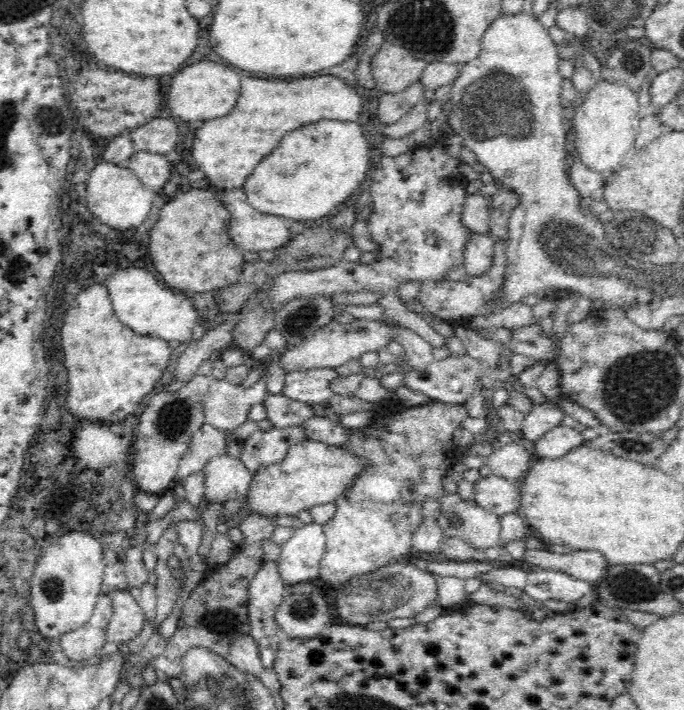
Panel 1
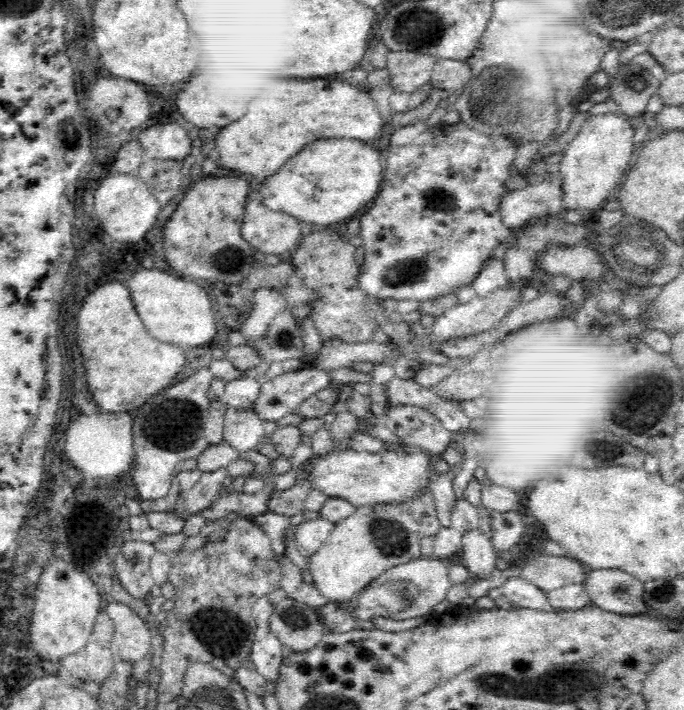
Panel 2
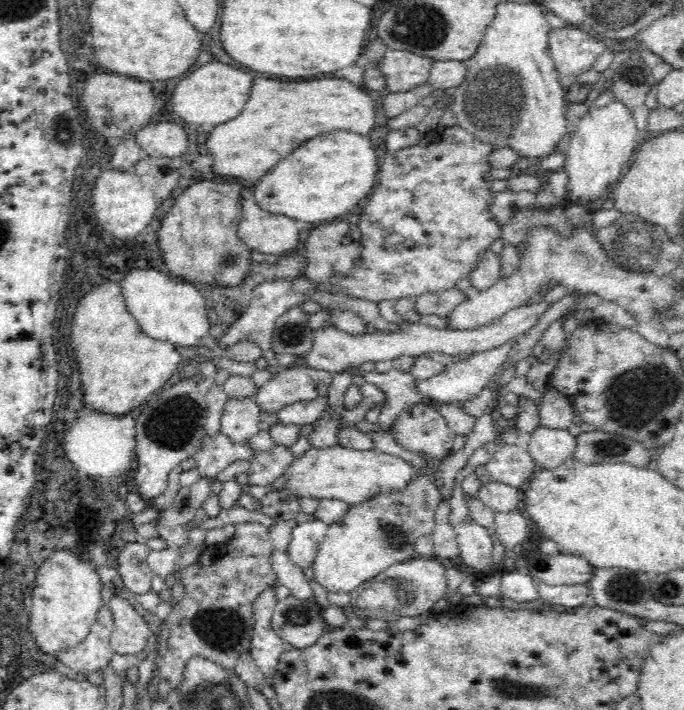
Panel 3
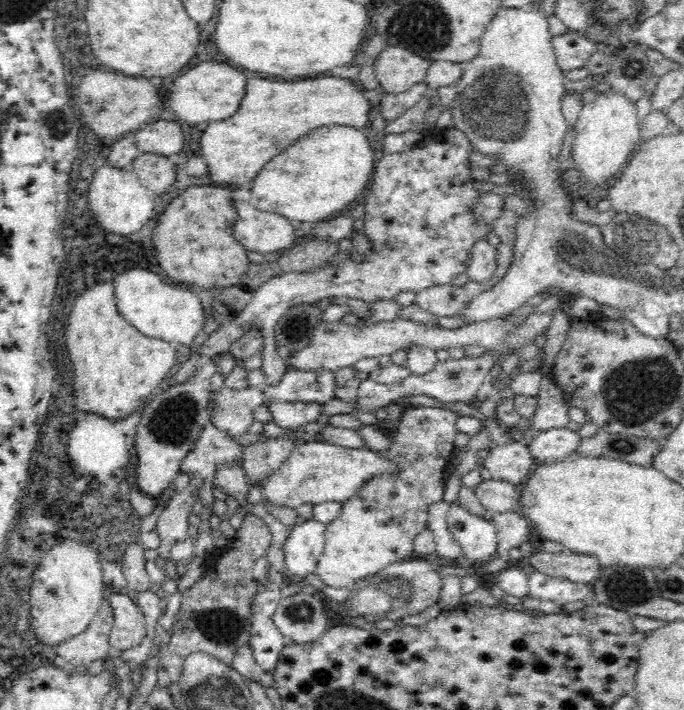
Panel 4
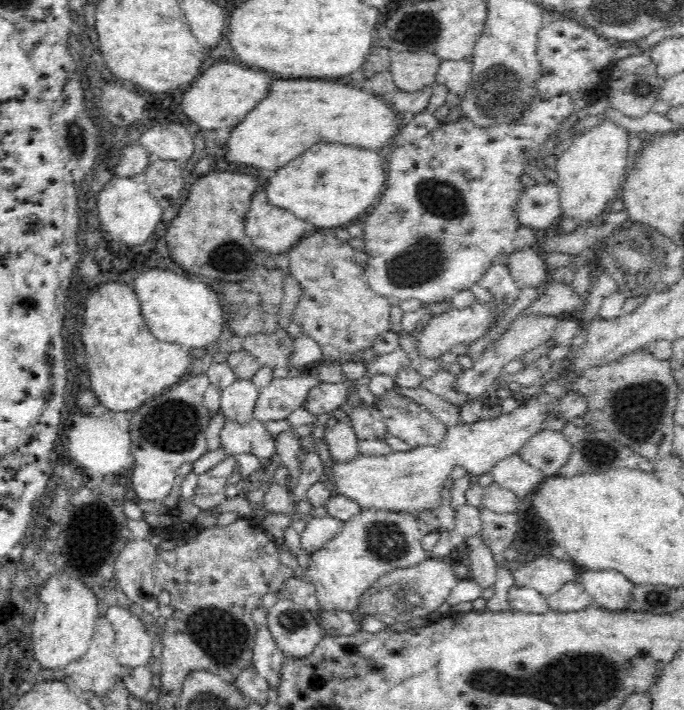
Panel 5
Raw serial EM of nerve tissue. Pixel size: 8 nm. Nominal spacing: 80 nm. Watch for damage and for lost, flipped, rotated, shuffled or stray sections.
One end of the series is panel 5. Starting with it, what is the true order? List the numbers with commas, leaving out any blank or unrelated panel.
5, 2, 3, 4, 1

